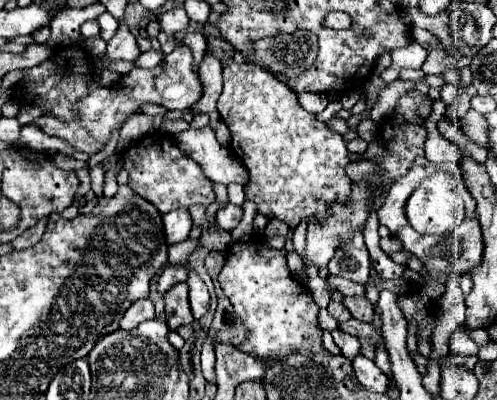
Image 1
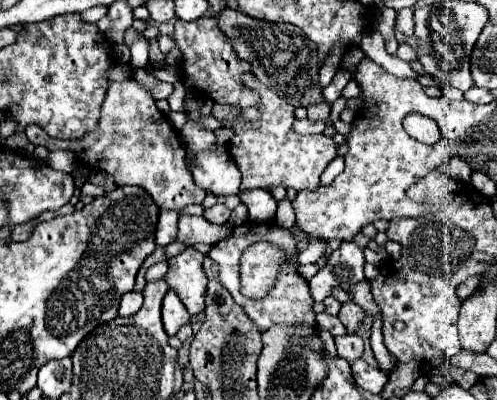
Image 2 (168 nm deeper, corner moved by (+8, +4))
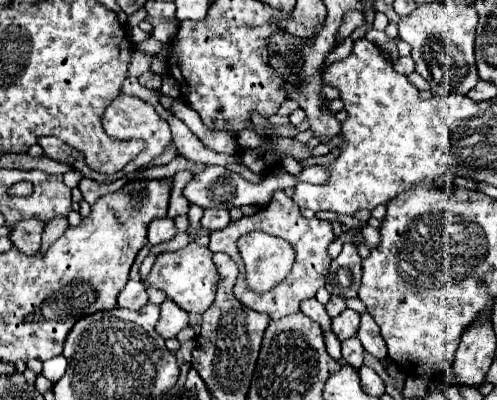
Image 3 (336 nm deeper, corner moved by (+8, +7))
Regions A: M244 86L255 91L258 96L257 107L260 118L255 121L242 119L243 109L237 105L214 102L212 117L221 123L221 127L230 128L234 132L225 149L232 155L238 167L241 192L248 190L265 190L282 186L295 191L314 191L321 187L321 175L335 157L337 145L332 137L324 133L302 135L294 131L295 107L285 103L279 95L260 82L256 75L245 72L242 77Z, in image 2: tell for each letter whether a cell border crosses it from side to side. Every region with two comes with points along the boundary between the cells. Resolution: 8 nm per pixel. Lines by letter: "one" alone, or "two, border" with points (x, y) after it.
A: one

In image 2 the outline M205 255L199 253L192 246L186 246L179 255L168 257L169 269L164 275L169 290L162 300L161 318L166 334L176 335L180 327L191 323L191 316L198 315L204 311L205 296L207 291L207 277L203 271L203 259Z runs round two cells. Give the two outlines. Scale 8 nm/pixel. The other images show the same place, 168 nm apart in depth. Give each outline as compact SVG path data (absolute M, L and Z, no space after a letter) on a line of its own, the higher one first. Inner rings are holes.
M186 246L179 255L168 257L169 269L164 275L169 289L176 291L190 316L204 311L207 277L203 271L205 255L192 246Z
M169 289L162 300L161 318L166 334L176 335L180 327L191 323L191 316L176 291Z

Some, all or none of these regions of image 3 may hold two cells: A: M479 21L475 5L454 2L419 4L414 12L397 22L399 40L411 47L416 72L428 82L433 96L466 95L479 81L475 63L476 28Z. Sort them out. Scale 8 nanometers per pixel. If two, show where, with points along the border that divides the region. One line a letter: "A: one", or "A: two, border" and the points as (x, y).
A: one

